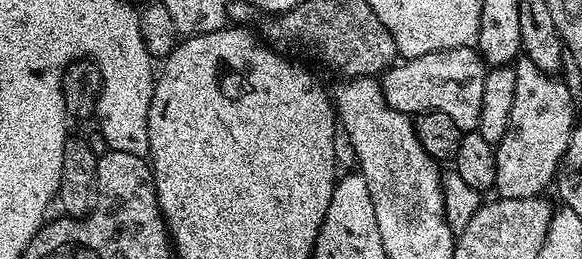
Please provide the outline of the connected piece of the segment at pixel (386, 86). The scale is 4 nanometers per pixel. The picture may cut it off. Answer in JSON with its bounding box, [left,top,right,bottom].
[379,47,487,133]

